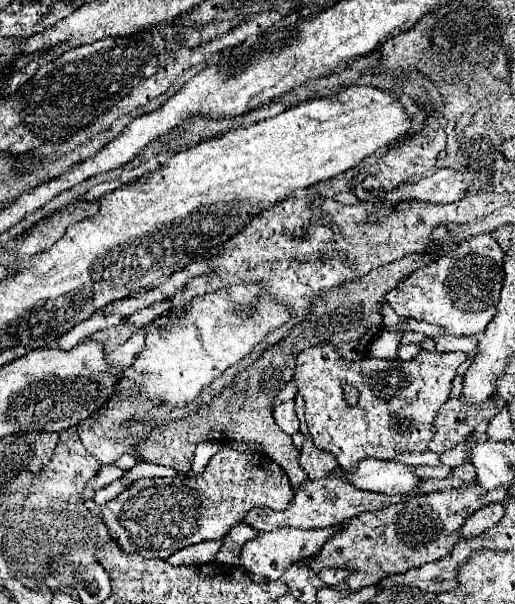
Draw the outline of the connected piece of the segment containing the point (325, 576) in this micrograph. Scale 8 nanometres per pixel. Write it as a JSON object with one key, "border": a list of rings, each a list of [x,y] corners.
{"border":[[[323,567],[319,569],[317,577],[329,587],[337,587],[339,583],[347,583],[347,579],[351,577],[351,571],[345,567]]]}

